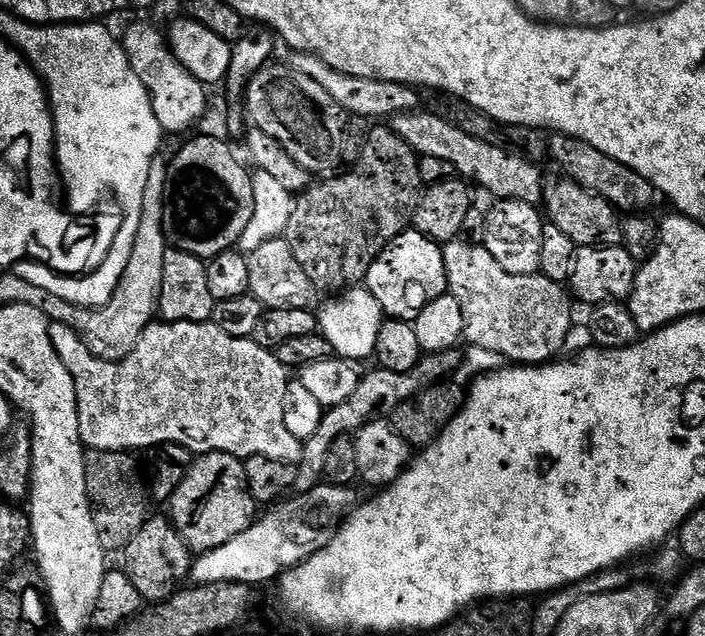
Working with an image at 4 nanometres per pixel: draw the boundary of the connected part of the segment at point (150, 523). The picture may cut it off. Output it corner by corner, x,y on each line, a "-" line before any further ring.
155,516
145,520
138,534
134,534
134,538
130,538
130,542
122,549
122,570
128,575
130,582
134,582
138,594
142,594
148,604
158,604
173,596
178,586
189,579
194,559
188,543
180,537
171,519
164,517
163,520
162,517

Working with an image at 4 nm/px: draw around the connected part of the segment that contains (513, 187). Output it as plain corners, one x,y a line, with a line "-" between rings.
427,110
402,112
391,117
390,127
402,142
406,142
417,156
442,158
454,166
454,170
465,181
473,182
480,188
485,188
496,200
521,200
527,204
539,205
541,203
545,181
540,181
541,169
531,164
526,158
510,154
498,146
490,146
490,142
482,142
466,130
458,130
456,124
446,122

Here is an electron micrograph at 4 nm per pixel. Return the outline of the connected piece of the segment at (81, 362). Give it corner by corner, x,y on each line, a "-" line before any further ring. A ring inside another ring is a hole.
153,322
144,329
142,338
134,346
134,350
126,359
119,362
114,360
103,360
95,356
84,341
80,339
73,328
68,328
64,324
50,323
50,338
54,342
54,350
58,350
58,358
70,372
76,387
76,397
78,398
78,426
80,427
80,440
84,443
85,449
95,450
97,453
123,453
125,450
136,450
132,448
145,448
151,450
160,444
177,444
188,449
193,454
203,454
205,452
225,452
231,456
247,458
250,456
261,456
262,458
274,458
278,462
299,465
304,458
304,446
301,440
294,438
290,430
286,430
284,421
284,396
288,393
290,383
289,369
284,367
283,362
277,358
275,351
258,346
251,338
230,338
230,334
222,334
218,326
211,322
207,324
191,324
182,322
181,324
170,324
167,322

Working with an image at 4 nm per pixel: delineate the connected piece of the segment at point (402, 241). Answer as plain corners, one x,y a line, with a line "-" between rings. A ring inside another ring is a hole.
405,230
380,251
380,257
368,271
366,287
374,298
378,298
378,306
382,306
385,317
414,322
434,298
448,292
443,247
418,231

